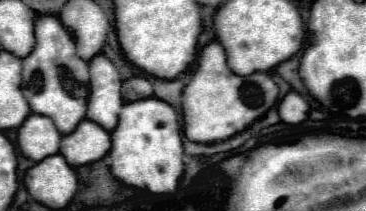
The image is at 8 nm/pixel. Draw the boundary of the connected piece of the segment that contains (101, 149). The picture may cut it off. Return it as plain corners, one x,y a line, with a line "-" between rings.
82,120
74,132
62,136
60,154
70,166
84,166
100,160
110,150
110,134
96,122

